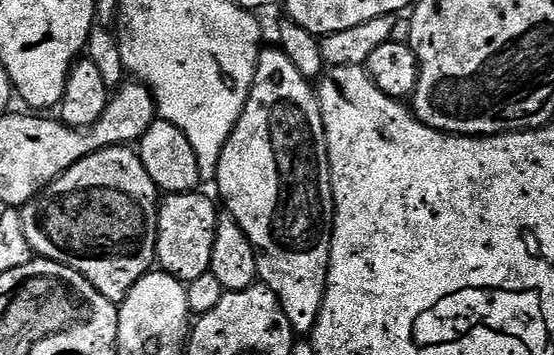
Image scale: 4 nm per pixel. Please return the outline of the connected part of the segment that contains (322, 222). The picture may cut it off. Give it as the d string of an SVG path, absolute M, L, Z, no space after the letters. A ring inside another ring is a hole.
M272 45L271 48L268 46L266 49L260 50L259 52L259 61L257 63L257 73L255 74L255 80L253 81L253 89L249 93L249 97L245 101L245 109L241 113L241 117L233 133L229 137L229 141L225 145L225 149L221 153L221 161L217 165L217 173L215 174L215 183L217 188L219 187L218 198L221 200L223 198L223 203L227 208L225 208L226 214L232 215L237 221L237 225L241 225L241 229L249 237L249 241L253 245L255 250L255 255L257 256L257 265L259 266L259 278L258 282L262 286L268 287L274 295L283 303L283 308L285 313L289 317L289 325L294 329L296 336L307 337L310 336L311 332L315 330L317 325L317 317L321 313L321 305L323 304L323 298L325 297L325 289L327 288L327 270L329 269L329 253L331 252L331 234L335 228L335 202L333 201L333 189L331 188L331 170L329 169L329 153L327 152L327 138L325 137L325 125L323 124L323 114L319 108L319 96L317 94L316 88L305 77L301 77L301 73L297 73L296 67L293 65L293 61L289 61L289 57L280 49L278 46Z

